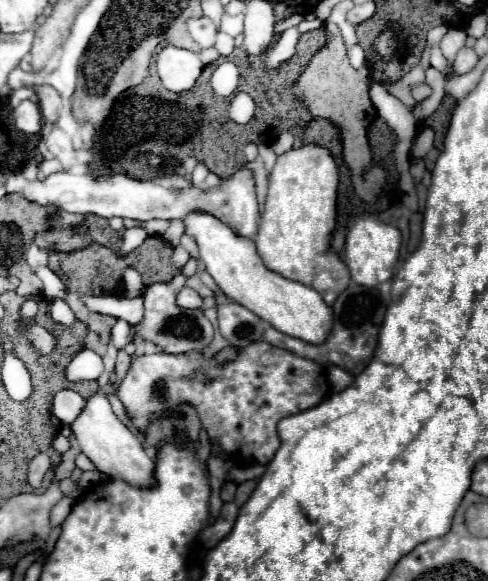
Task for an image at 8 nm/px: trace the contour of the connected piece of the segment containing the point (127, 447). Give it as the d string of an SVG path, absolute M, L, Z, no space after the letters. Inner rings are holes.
M94 394L92 398L86 400L80 416L72 422L72 432L74 432L76 444L80 446L80 450L94 462L94 466L100 472L104 472L112 478L118 478L130 486L136 486L136 488L156 486L156 478L154 478L156 462L154 462L154 458L150 458L146 454L146 450L140 442L140 436L130 432L130 428L124 426L116 418L106 396Z

